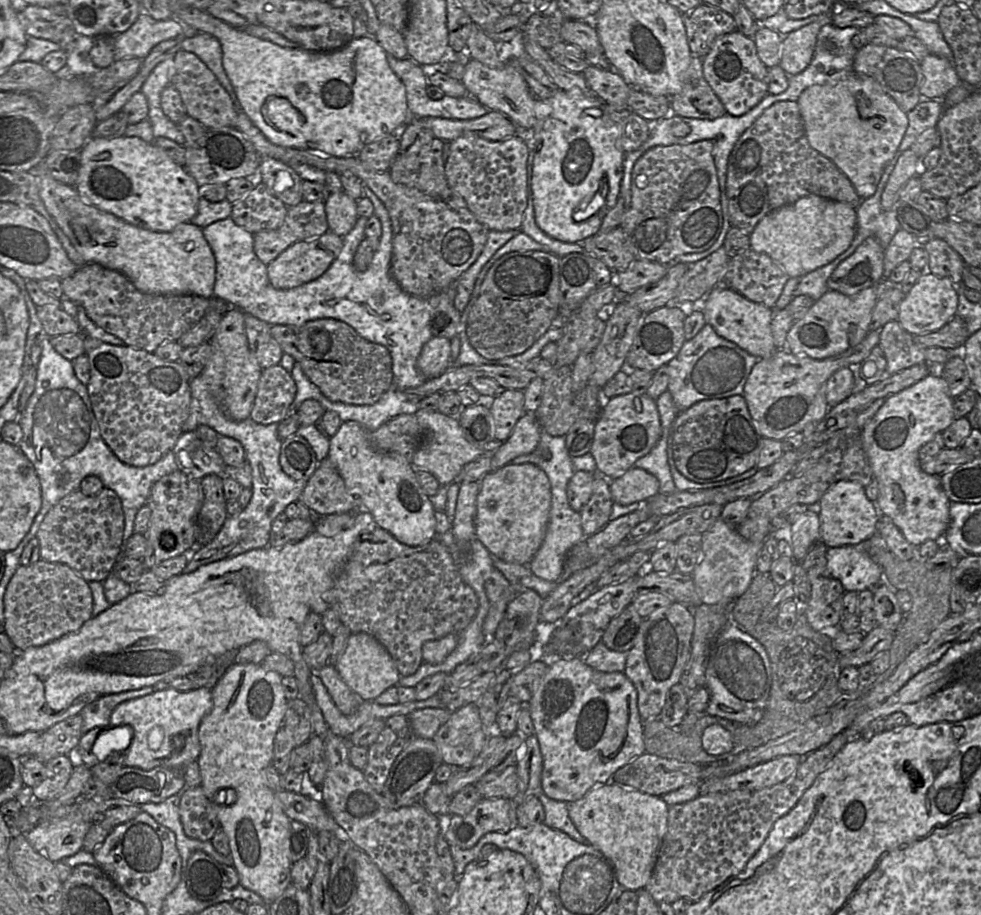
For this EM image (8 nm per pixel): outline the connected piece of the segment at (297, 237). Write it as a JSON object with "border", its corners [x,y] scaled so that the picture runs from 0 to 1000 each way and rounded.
{"border":[[[308,220],[294,227],[285,248],[260,255],[258,273],[273,290],[298,267],[323,260],[334,251],[330,221]]]}

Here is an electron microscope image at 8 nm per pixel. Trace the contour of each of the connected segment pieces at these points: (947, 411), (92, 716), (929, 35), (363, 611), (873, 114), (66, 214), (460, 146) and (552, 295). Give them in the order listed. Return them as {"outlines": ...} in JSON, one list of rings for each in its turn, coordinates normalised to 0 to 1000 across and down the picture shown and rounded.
{"outlines":[[[[945,410],[935,419],[907,432],[895,450],[886,459],[879,471],[880,491],[889,511],[890,522],[895,528],[895,551],[900,563],[908,566],[924,590],[933,598],[946,590],[960,591],[968,573],[968,551],[959,530],[959,519],[948,519],[940,515],[937,491],[960,473],[975,458],[967,422],[961,412]]],[[[147,751],[117,758],[109,758],[89,769],[83,777],[85,802],[97,795],[112,793],[112,783],[115,776],[124,767],[142,763],[157,756],[156,751]]],[[[915,11],[915,20],[925,25],[932,38],[941,46],[948,58],[962,62],[971,68],[971,58],[963,45],[954,23],[938,22],[931,16],[919,14]]],[[[385,575],[378,581],[368,584],[362,591],[355,607],[355,610],[345,624],[339,635],[339,639],[336,642],[335,645],[329,648],[328,654],[335,663],[341,667],[348,679],[348,682],[355,685],[358,692],[372,691],[389,703],[401,719],[407,737],[410,740],[420,738],[425,733],[425,731],[431,723],[430,706],[434,701],[445,699],[457,693],[467,693],[481,679],[486,670],[488,662],[487,654],[484,647],[478,639],[476,639],[472,635],[468,623],[463,615],[461,607],[455,597],[442,589],[429,597],[416,597],[410,595],[396,580]]],[[[869,80],[865,84],[855,89],[846,89],[840,93],[826,94],[815,103],[811,111],[815,119],[815,123],[820,133],[822,149],[826,160],[832,165],[834,165],[836,168],[838,168],[839,170],[846,174],[865,195],[865,197],[872,204],[875,213],[879,217],[884,217],[890,214],[894,208],[901,185],[907,178],[912,167],[914,166],[918,157],[918,154],[922,150],[922,146],[926,140],[927,133],[926,133],[925,123],[922,122],[914,115],[912,109],[900,98],[898,93],[892,86],[890,86],[887,83],[875,81],[875,80]]],[[[45,177],[32,188],[40,199],[41,215],[47,230],[88,287],[124,298],[147,321],[217,325],[220,284],[204,248],[192,243],[172,254],[148,251],[102,230],[86,219],[76,204],[55,197]]],[[[472,148],[459,156],[454,190],[459,207],[475,220],[478,231],[497,251],[530,251],[537,226],[538,160],[529,150],[499,154]]],[[[524,274],[497,295],[476,349],[480,378],[493,391],[508,393],[539,381],[572,343],[571,282],[558,274]]]]}

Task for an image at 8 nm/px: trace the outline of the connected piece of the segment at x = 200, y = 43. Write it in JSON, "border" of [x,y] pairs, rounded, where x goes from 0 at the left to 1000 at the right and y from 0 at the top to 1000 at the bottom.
{"border":[[[201,35],[186,45],[185,55],[201,60],[217,79],[227,96],[230,97],[240,120],[242,119],[244,123],[250,123],[227,74],[226,50],[219,39],[211,35]]]}

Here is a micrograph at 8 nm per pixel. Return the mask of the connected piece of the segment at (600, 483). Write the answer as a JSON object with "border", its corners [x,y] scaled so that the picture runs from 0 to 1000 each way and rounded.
{"border":[[[604,518],[606,527],[600,548],[591,558],[592,576],[596,587],[615,578],[622,569],[625,546],[620,526],[613,518]]]}

